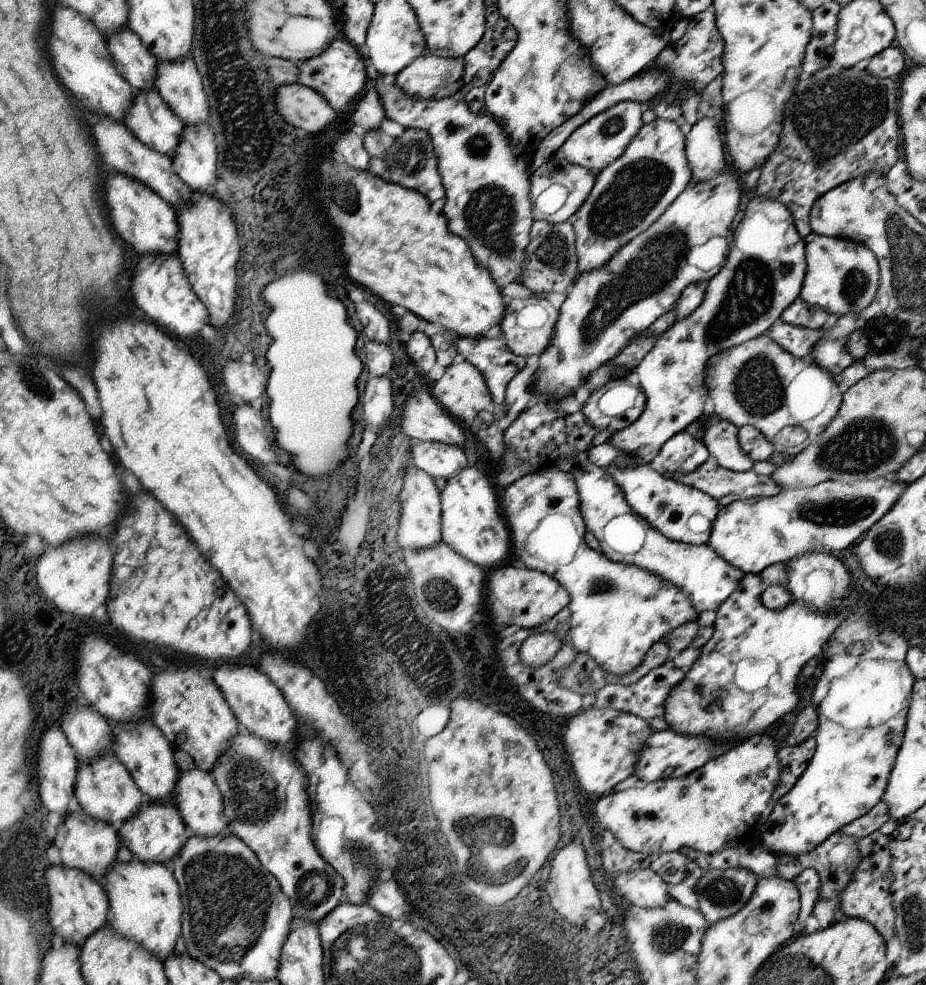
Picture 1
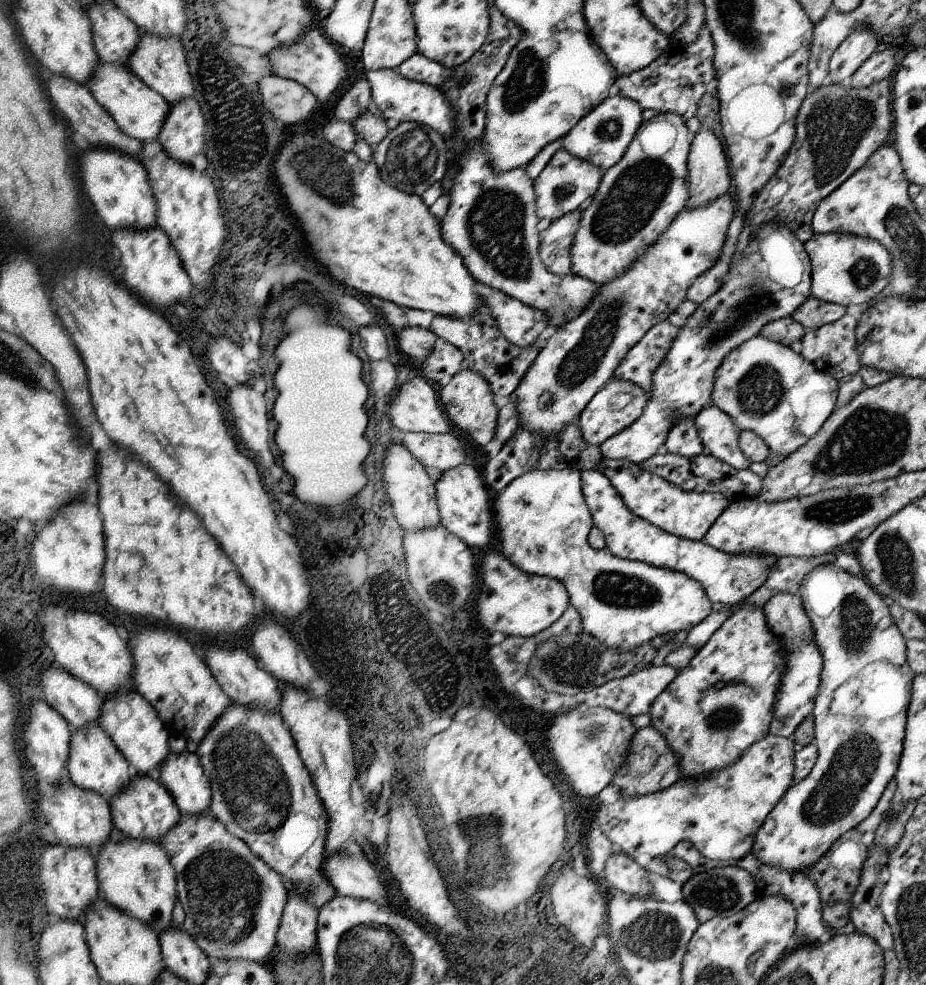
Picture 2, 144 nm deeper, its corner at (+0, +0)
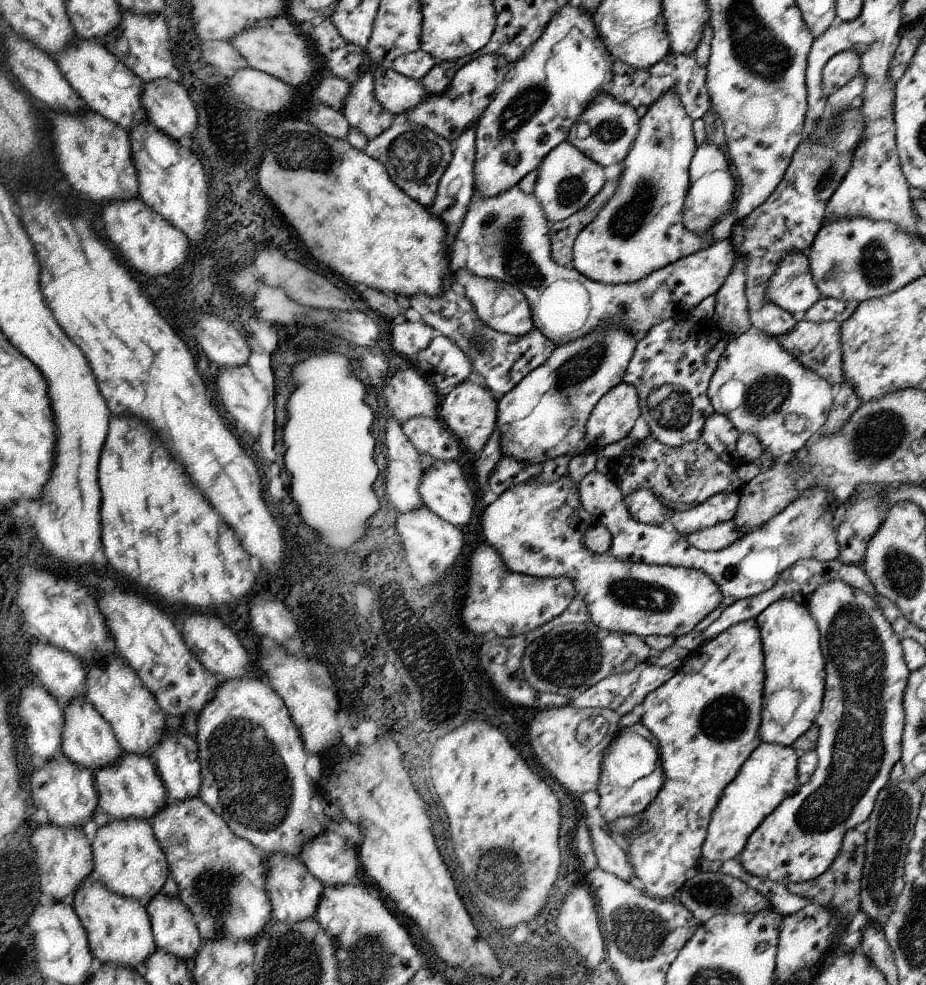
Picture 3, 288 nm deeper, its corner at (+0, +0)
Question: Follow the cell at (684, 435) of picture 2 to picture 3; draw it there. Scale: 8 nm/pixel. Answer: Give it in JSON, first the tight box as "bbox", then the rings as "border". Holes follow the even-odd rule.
{"bbox":[623,320,729,448],"border":[[[665,320],[637,342],[637,348],[633,352],[633,358],[627,366],[627,372],[623,376],[625,384],[631,384],[637,390],[641,418],[651,430],[651,438],[659,440],[665,446],[679,448],[681,444],[689,444],[701,438],[705,420],[715,412],[713,404],[707,396],[709,382],[713,372],[717,370],[717,362],[723,356],[725,348],[729,344],[729,336],[719,328],[715,320]]]}

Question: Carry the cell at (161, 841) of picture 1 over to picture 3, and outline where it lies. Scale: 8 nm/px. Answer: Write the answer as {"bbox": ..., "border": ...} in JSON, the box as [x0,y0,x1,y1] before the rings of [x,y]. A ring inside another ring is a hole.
{"bbox":[93,752,167,822],"border":[[[121,752],[121,758],[113,768],[99,768],[93,772],[95,776],[95,790],[97,790],[97,806],[101,812],[109,814],[113,820],[147,820],[151,822],[165,804],[167,804],[167,790],[161,782],[151,756]]]}

